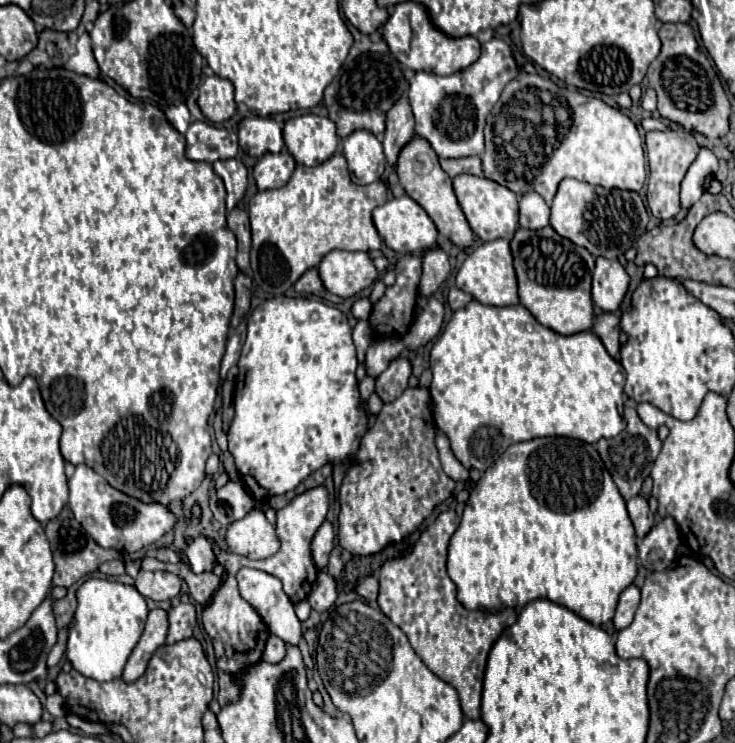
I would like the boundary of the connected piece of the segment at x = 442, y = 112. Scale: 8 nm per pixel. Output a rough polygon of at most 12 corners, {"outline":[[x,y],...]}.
{"outline":[[500,38],[456,74],[416,72],[416,134],[480,156],[486,116],[520,70]]}

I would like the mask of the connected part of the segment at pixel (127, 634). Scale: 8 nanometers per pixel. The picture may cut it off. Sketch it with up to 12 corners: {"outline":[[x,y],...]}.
{"outline":[[86,580],[66,660],[98,682],[120,678],[142,636],[134,586]]}

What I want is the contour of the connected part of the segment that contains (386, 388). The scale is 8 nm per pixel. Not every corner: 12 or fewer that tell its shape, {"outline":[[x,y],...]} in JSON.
{"outline":[[396,358],[376,378],[382,402],[392,402],[408,386],[412,364]]}

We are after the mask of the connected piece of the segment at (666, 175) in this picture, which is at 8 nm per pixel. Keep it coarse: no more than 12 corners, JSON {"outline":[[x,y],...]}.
{"outline":[[686,130],[646,132],[648,206],[680,212],[680,182],[700,146]]}

